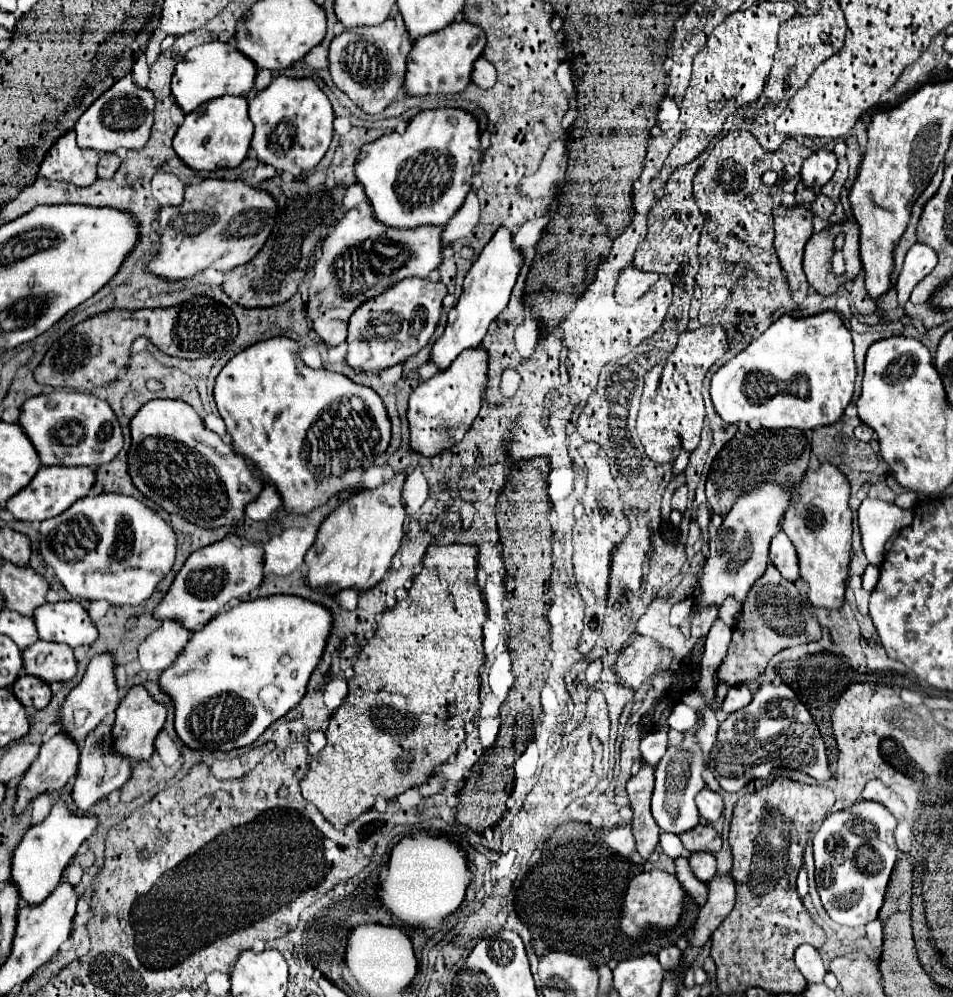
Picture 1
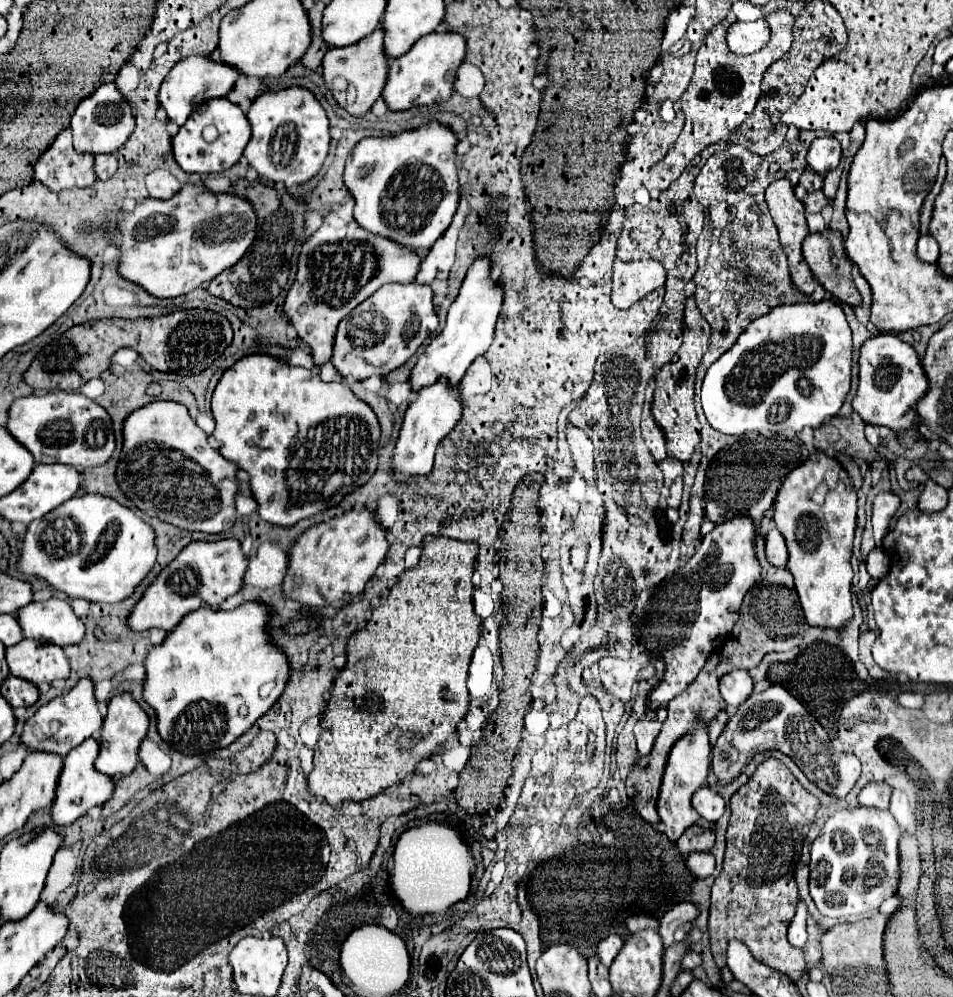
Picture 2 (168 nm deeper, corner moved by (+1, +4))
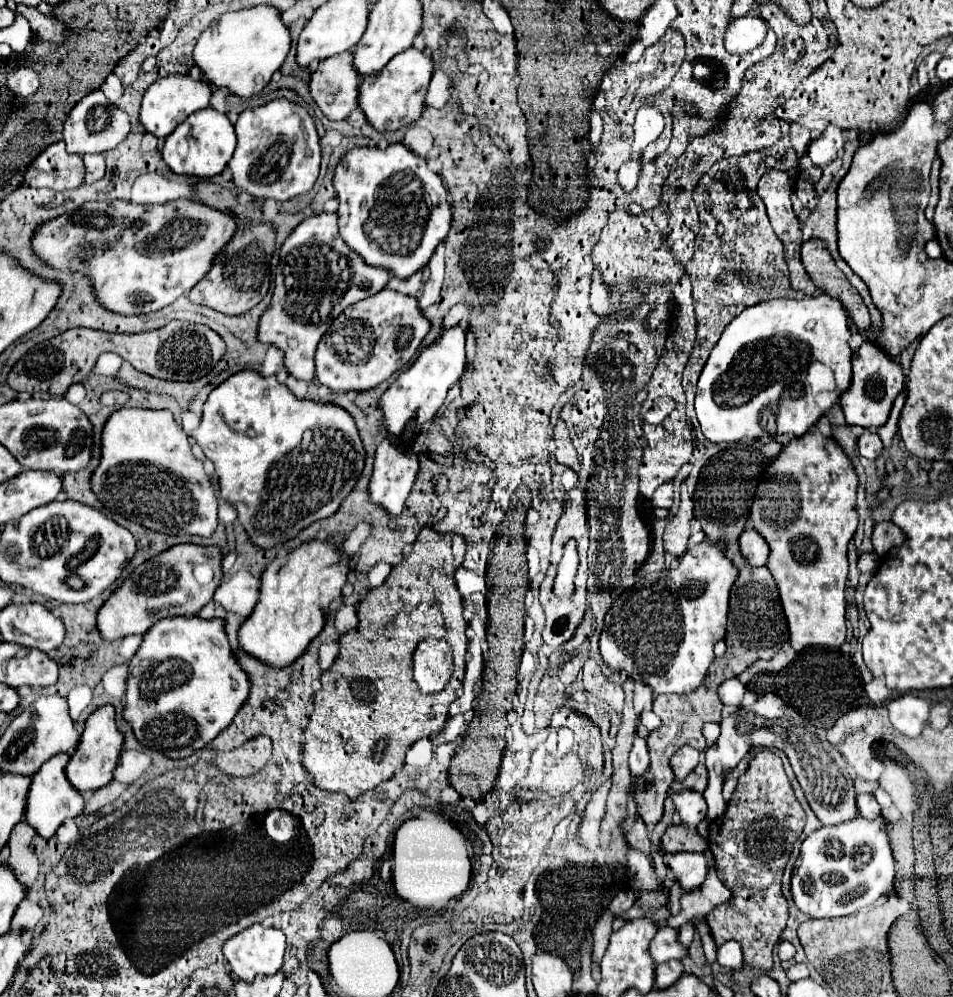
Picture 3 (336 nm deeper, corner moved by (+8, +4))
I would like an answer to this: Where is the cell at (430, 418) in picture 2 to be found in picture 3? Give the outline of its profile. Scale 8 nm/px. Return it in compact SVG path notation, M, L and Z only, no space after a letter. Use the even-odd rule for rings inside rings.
M387 437L383 439L383 443L377 447L377 455L375 455L375 465L373 465L373 475L369 481L369 501L379 505L381 509L385 509L391 517L401 515L405 499L411 493L411 485L415 483L419 471L419 461L417 455L409 449L403 451L399 447L395 447Z

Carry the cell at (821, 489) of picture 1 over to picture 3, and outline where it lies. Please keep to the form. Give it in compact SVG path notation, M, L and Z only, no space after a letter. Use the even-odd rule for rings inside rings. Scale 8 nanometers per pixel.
M807 431L803 437L793 437L781 449L781 455L771 461L763 479L765 481L757 485L749 519L771 551L765 567L771 571L779 589L781 607L789 627L789 643L797 653L813 645L837 649L846 639L847 545L857 529L855 499L859 477L855 467L833 437L823 437L821 431Z

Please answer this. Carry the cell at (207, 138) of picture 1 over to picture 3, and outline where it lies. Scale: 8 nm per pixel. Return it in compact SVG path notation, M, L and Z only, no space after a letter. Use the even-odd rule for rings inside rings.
M207 107L203 111L197 111L195 115L187 117L165 141L165 147L161 151L165 163L173 173L183 173L183 175L197 175L201 179L209 179L219 175L229 159L233 157L235 151L235 131L231 121L227 119L225 113L215 111L213 107Z

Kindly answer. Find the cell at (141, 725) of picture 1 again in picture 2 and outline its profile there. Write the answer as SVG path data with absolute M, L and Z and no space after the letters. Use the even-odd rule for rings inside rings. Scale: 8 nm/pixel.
M130 693L112 697L112 701L108 703L108 713L104 717L104 725L100 733L100 755L96 759L96 769L112 777L132 773L138 765L138 749L148 733L148 725L150 725L148 713L140 709L140 705L132 699Z

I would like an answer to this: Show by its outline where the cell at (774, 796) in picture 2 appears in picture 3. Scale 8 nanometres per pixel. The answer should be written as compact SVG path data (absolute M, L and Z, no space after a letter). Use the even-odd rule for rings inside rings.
M769 749L749 757L749 767L739 777L725 813L709 825L709 851L715 859L717 877L731 891L731 897L707 915L707 923L717 945L729 939L741 945L743 959L749 967L773 967L771 953L789 915L787 901L781 893L781 877L803 825L805 813L793 795L783 763Z

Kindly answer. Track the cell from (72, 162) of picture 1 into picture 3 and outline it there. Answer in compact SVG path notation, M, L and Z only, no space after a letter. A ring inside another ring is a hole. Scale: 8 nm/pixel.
M65 141L49 145L25 173L25 183L31 187L47 187L53 191L77 189L83 183L85 167L79 155L65 151Z

